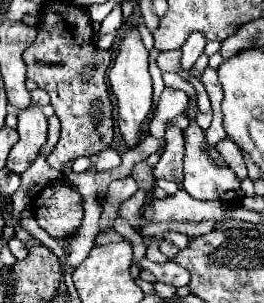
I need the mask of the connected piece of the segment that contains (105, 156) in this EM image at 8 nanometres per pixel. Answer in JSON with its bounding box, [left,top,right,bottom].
[96,149,120,171]

